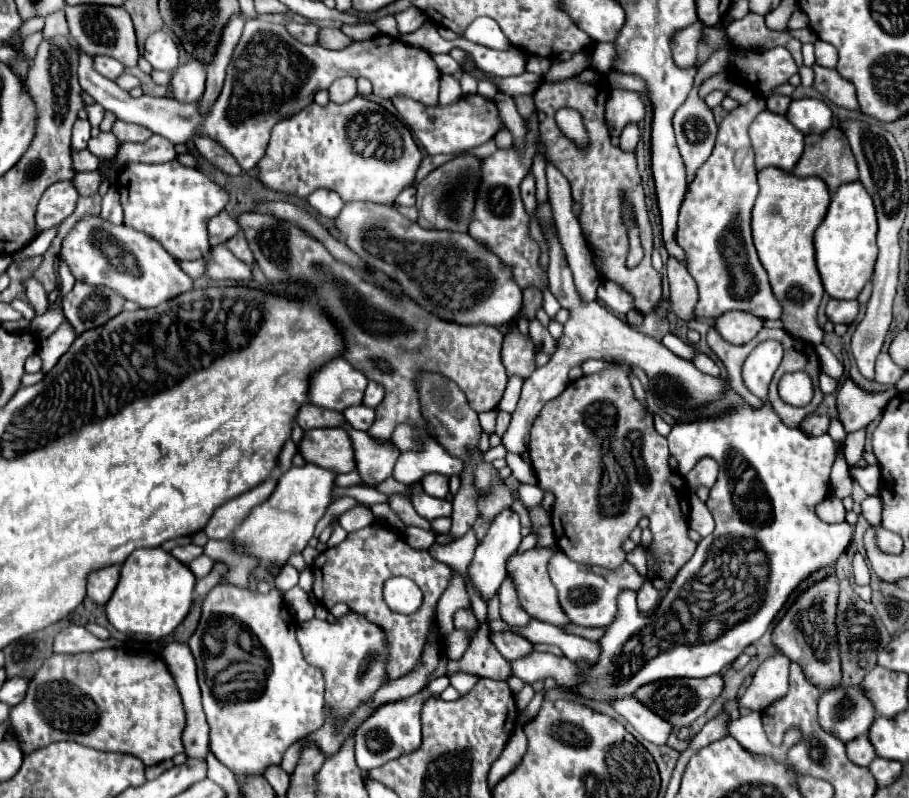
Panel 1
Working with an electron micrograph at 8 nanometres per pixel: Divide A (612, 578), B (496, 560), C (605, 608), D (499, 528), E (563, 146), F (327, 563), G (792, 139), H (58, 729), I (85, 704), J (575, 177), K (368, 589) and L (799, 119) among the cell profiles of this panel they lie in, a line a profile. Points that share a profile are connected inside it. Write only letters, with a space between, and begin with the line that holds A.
A C
B D
E J
F K
G
H I
L

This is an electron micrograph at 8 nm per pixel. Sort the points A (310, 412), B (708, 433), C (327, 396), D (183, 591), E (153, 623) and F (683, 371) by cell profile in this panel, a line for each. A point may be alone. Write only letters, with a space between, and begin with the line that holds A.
A
B
C
D E
F

